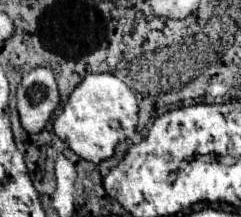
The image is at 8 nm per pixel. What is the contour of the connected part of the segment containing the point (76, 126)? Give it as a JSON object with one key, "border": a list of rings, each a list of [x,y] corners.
{"border":[[[88,73],[72,91],[62,113],[54,119],[54,133],[82,159],[100,163],[114,155],[120,141],[134,135],[138,125],[138,101],[130,87],[112,73]]]}

